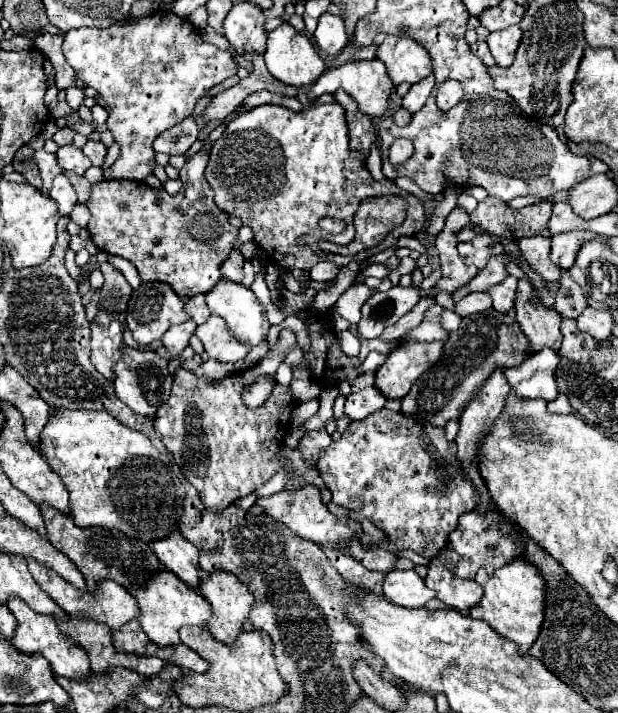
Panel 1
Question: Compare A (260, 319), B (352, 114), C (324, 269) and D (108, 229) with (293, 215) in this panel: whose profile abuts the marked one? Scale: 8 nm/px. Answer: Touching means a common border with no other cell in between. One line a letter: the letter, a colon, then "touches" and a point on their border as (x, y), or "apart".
A: apart
B: touches (348, 131)
C: touches (327, 261)
D: touches (211, 187)

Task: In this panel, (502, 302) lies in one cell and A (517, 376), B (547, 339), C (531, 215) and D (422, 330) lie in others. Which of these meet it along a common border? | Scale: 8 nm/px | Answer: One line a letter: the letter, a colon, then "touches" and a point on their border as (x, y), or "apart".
A: apart
B: touches (515, 293)
C: apart
D: apart

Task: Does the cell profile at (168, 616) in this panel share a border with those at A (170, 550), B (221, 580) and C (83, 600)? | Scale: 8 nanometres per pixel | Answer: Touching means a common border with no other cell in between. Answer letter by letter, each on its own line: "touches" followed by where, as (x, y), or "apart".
A: touches (179, 578)
B: touches (207, 603)
C: touches (133, 599)

